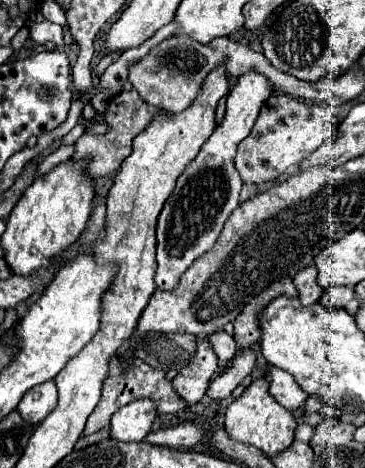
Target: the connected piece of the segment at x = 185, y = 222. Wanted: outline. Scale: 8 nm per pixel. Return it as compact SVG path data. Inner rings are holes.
M247 72L247 76L241 76L227 96L225 118L207 138L197 158L177 178L177 186L165 202L165 208L161 210L157 220L157 290L177 288L181 274L201 254L213 248L219 232L223 230L225 220L239 206L239 192L243 188L243 182L239 178L239 172L235 170L233 158L239 142L249 136L257 114L269 96L271 84L265 76L259 76L257 72Z

